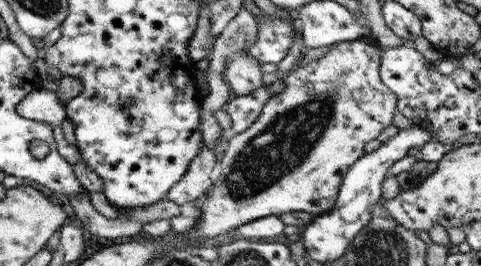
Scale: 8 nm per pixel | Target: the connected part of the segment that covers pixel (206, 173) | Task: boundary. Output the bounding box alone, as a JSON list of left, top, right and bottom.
[167,146,217,205]

